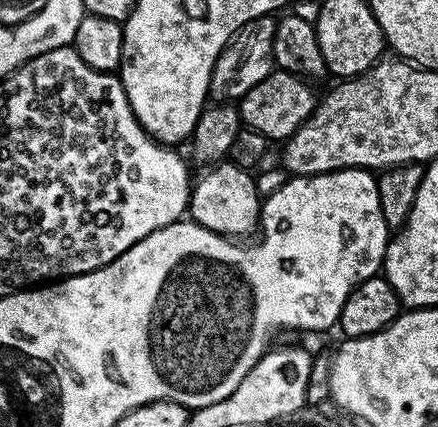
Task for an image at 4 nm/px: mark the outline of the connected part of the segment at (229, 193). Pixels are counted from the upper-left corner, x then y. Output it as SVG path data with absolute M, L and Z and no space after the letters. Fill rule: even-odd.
M230 161L208 166L200 179L194 180L189 200L189 215L194 222L218 235L243 237L259 227L261 196L255 187L255 175Z

